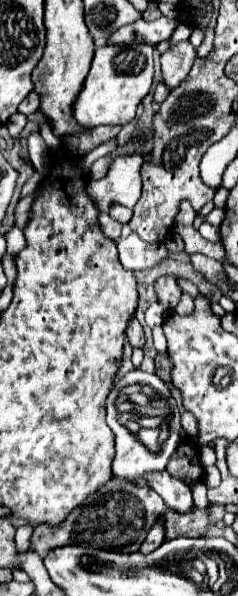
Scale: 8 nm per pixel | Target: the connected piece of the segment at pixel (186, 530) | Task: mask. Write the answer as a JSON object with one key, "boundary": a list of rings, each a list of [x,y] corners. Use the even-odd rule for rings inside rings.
{"boundary":[[[111,478],[101,490],[87,496],[75,510],[67,514],[63,524],[59,526],[47,526],[39,524],[35,526],[35,532],[31,536],[31,550],[35,550],[39,556],[45,556],[49,550],[59,546],[93,546],[101,550],[115,550],[115,552],[137,552],[143,544],[147,532],[155,522],[163,520],[165,524],[165,540],[187,536],[187,538],[201,538],[209,530],[209,510],[199,510],[197,506],[191,508],[187,514],[175,514],[153,490],[147,490],[147,486],[137,486],[135,482],[123,482],[119,478]]]}

